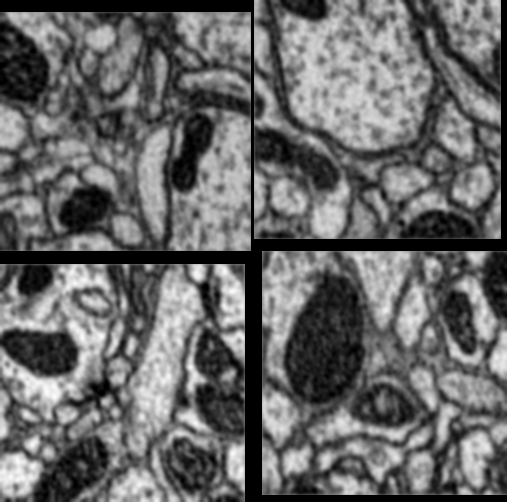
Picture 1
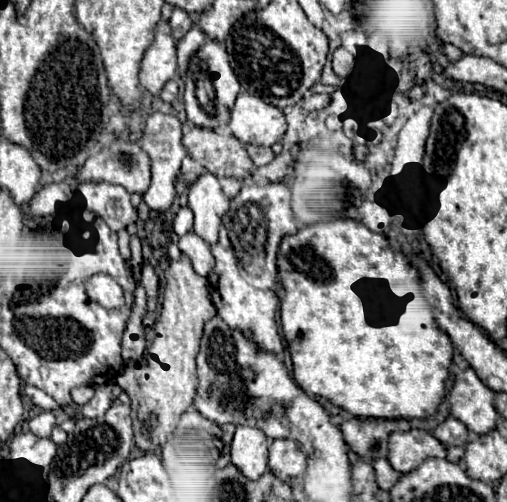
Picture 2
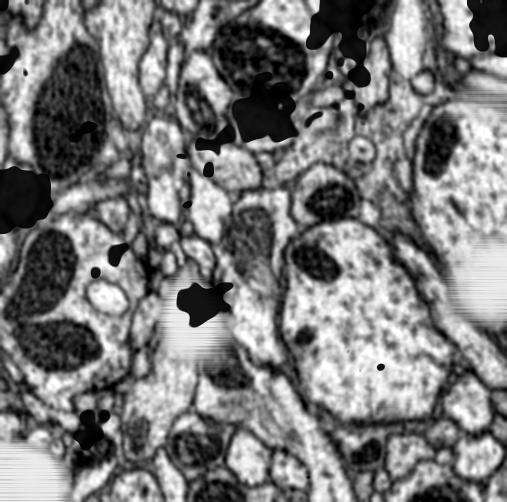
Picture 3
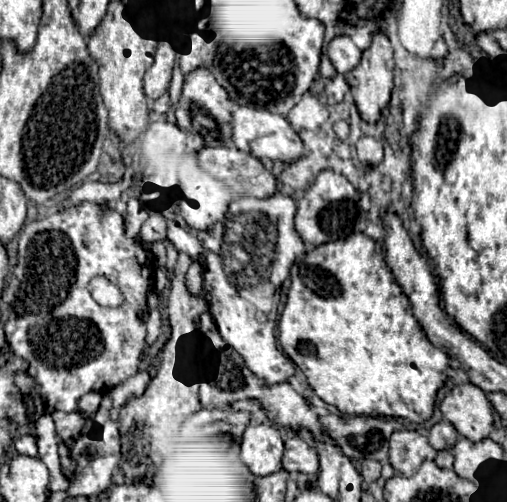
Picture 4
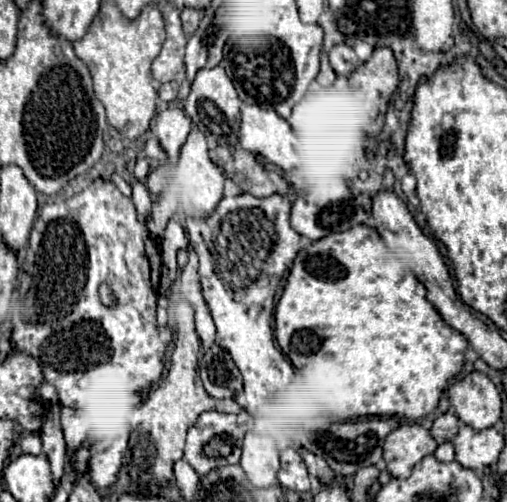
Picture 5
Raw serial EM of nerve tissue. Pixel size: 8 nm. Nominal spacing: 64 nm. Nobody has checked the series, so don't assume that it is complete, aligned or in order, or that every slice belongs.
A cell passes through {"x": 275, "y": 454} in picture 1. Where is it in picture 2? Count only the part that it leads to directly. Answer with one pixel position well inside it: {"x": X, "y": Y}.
{"x": 0, "y": 231}

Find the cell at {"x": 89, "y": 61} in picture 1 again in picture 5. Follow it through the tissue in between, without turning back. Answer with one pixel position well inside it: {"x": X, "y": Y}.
{"x": 343, "y": 59}

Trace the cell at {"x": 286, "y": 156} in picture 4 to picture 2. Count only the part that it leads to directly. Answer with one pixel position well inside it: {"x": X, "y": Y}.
{"x": 254, "y": 121}

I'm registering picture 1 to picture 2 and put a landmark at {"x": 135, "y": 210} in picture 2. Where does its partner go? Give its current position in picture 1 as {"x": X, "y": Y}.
{"x": 398, "y": 457}

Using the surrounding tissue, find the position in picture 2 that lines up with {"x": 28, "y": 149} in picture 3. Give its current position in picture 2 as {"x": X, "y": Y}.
{"x": 21, "y": 140}

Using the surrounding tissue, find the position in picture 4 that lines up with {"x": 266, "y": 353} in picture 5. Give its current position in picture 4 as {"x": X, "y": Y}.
{"x": 271, "y": 357}

